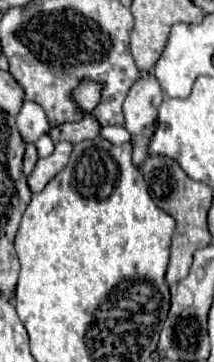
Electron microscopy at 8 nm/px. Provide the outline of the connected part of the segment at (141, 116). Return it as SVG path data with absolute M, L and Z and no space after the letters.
M153 75L141 77L131 89L123 103L125 129L131 135L133 163L139 167L149 155L149 135L157 127L157 107L163 101L163 91Z

